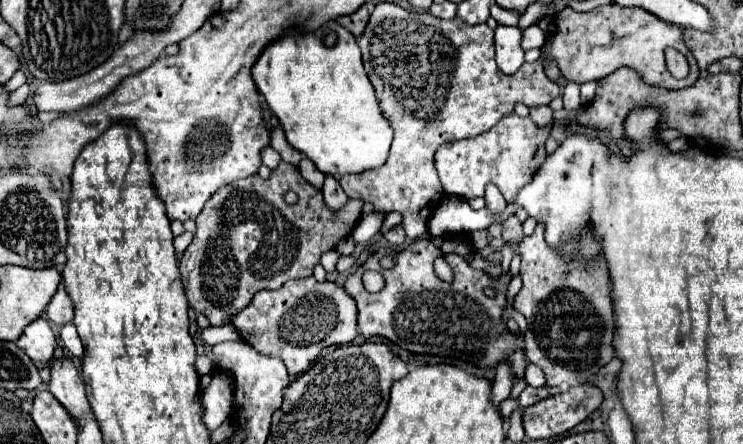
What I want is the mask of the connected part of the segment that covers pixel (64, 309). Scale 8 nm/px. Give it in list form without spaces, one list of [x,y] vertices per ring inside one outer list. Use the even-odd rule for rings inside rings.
[[[59,285],[55,297],[47,305],[47,317],[55,325],[65,325],[65,323],[73,321],[73,301],[69,299],[63,285]]]

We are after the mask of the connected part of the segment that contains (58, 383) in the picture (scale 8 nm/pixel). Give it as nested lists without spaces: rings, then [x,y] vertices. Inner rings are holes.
[[[53,359],[51,367],[53,369],[51,369],[49,391],[81,427],[85,413],[89,411],[85,385],[83,385],[83,381],[81,381],[71,359],[61,359],[61,361]]]

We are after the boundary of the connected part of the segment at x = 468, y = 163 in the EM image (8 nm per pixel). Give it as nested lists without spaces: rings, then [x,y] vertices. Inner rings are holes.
[[[515,113],[505,115],[493,129],[481,133],[475,139],[451,141],[437,149],[435,167],[443,185],[443,191],[449,195],[457,195],[463,199],[483,197],[485,185],[495,183],[507,201],[513,201],[517,191],[525,187],[535,171],[545,161],[545,141],[549,137],[553,123],[539,127],[531,121],[531,117],[519,117]]]

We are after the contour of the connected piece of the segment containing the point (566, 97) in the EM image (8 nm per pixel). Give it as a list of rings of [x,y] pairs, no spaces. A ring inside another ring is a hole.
[[[567,83],[567,87],[563,89],[563,109],[567,109],[567,111],[577,111],[579,107],[581,107],[579,85],[577,85],[577,83]]]

